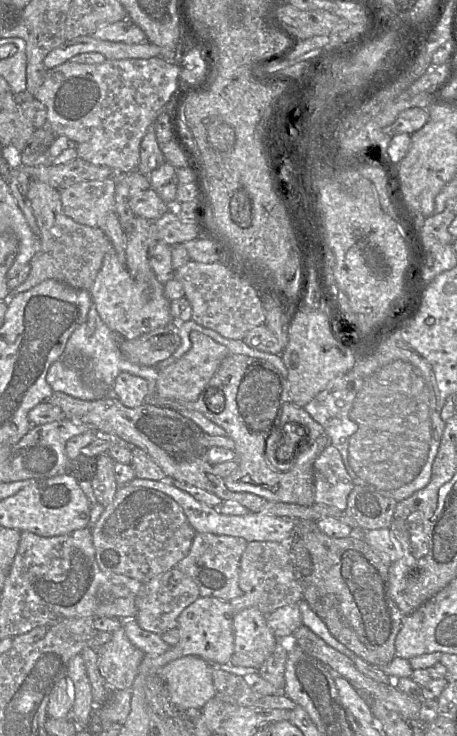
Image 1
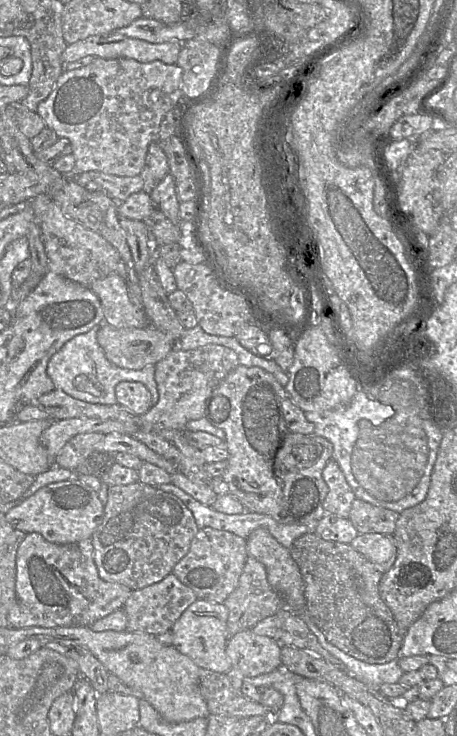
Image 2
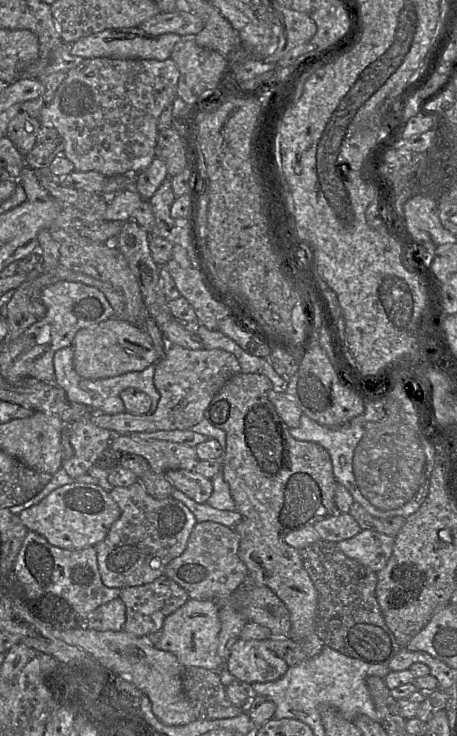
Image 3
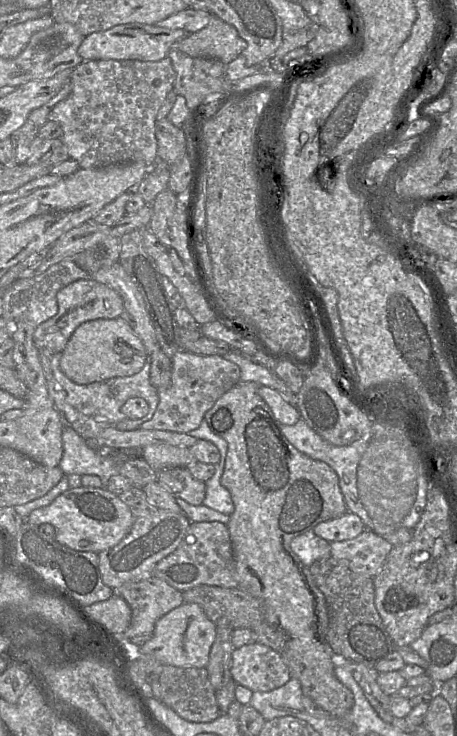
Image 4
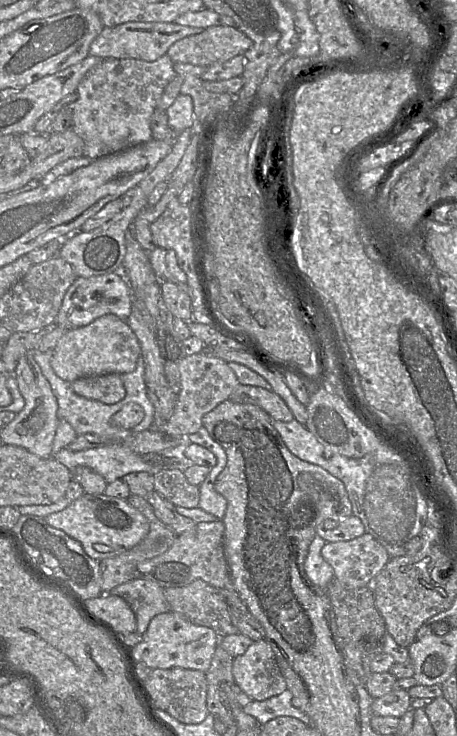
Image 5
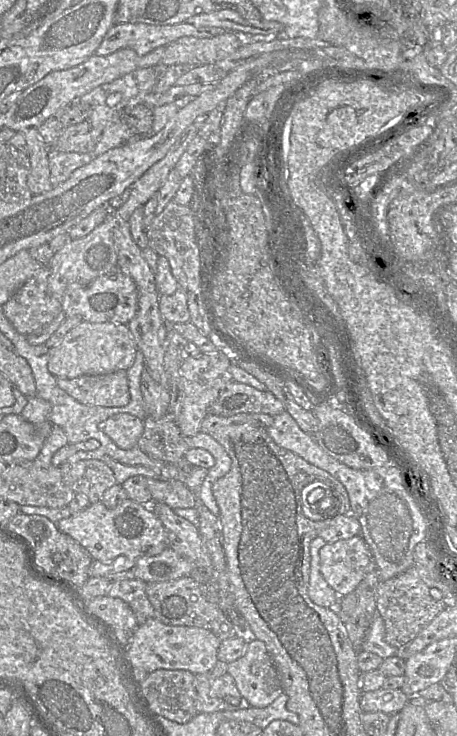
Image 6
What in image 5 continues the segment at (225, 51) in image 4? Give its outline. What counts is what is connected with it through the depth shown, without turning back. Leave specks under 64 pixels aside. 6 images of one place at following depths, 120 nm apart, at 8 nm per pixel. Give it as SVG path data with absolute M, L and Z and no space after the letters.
M217 25L173 43L167 55L173 63L210 66L243 55L252 40L237 27Z

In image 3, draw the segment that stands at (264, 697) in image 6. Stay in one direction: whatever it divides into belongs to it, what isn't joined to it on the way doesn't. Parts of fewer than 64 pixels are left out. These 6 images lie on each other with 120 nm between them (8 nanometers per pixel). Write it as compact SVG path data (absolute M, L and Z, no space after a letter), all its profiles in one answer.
M241 638L233 644L224 667L236 680L249 684L278 680L289 668L267 647L265 640Z

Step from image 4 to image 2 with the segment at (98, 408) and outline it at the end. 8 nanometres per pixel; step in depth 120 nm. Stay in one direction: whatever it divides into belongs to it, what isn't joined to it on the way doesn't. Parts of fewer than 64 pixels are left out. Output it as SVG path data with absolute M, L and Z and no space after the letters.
M100 324L84 334L79 334L66 342L49 360L47 374L56 389L64 391L71 397L92 403L114 405L117 403L115 388L122 381L140 382L151 393L151 406L159 399L158 387L155 381L155 365L150 364L140 370L129 370L112 364L105 356L97 342L97 332Z

